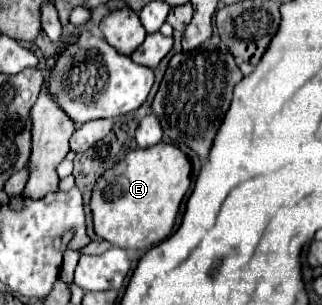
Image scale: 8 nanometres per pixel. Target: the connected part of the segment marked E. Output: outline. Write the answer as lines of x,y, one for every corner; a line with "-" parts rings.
146,115
136,129
136,143
140,149
130,151
94,183
90,197
94,233
114,247
150,249
164,241
174,227
182,197
190,189
192,167
178,147
160,143
160,139
160,121
154,115

